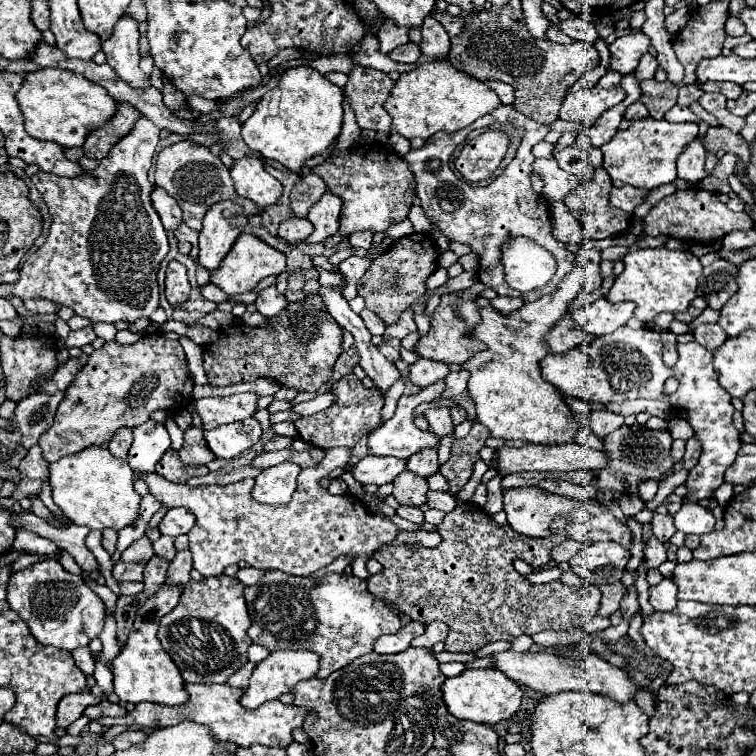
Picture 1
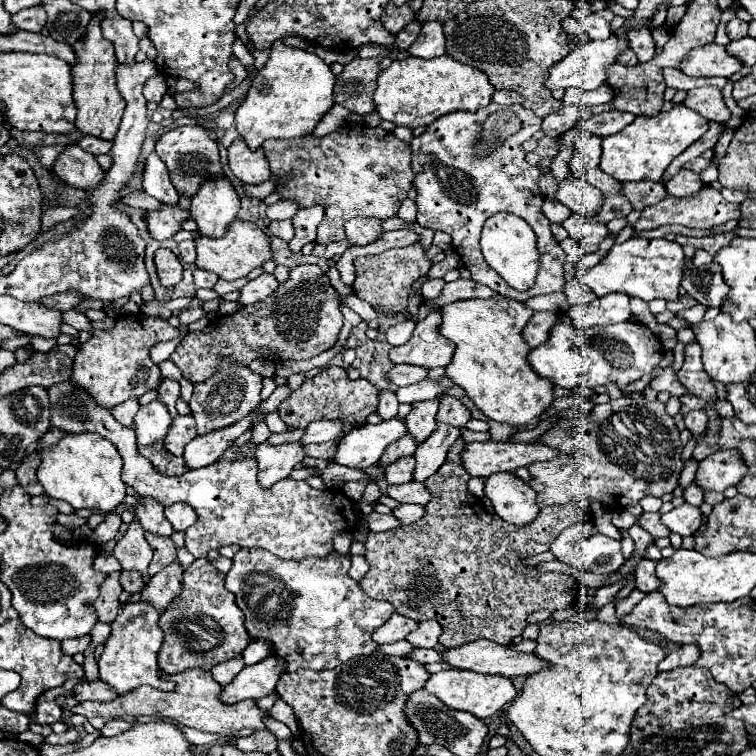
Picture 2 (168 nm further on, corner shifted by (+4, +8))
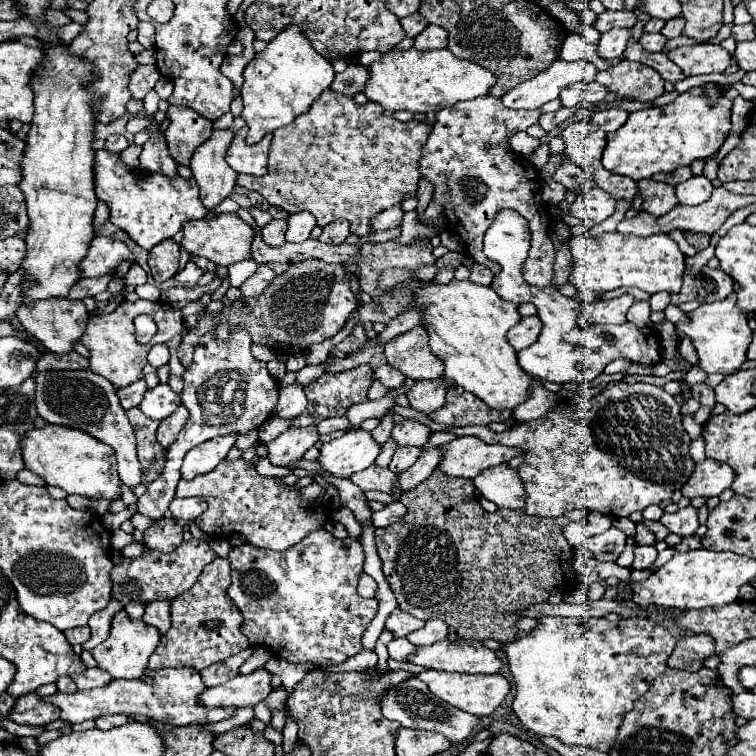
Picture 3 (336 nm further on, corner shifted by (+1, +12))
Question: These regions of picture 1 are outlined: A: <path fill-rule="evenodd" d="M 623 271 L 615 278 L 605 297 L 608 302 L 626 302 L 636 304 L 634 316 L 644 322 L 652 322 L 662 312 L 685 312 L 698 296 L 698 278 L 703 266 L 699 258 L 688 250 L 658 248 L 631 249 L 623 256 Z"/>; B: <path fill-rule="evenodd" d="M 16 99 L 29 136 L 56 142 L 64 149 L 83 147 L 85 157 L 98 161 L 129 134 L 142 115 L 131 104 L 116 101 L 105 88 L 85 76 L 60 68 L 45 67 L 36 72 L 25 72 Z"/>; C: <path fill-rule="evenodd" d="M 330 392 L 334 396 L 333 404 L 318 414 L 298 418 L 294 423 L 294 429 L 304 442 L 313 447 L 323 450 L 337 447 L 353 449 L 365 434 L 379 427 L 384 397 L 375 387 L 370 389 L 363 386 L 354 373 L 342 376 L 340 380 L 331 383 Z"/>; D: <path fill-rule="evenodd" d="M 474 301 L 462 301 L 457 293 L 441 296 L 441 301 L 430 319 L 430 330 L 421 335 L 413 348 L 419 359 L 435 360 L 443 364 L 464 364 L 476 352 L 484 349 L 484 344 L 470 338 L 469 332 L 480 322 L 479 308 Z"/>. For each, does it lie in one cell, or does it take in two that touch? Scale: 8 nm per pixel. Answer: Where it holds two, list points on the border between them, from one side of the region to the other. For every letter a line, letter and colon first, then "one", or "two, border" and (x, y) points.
A: one
B: two, border (116, 101), (116, 107), (111, 117), (86, 136), (82, 144), (83, 146)
C: one
D: one

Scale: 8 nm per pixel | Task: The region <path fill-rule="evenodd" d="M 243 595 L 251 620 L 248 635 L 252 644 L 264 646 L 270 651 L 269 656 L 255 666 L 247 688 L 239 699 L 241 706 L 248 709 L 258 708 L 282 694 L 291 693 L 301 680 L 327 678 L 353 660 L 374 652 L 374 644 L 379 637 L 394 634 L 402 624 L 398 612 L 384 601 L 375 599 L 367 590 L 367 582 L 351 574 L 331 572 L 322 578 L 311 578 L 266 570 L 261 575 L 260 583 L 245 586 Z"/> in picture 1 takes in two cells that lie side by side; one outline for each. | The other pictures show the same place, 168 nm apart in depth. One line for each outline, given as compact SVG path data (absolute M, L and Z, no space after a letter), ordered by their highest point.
M266 570L260 583L245 586L243 592L247 603L251 627L248 635L252 644L264 646L270 652L277 650L307 650L319 655L319 670L316 678L327 678L332 672L344 668L353 660L374 652L379 637L394 634L401 628L398 612L384 601L375 599L367 590L367 582L351 574L325 574L322 578L311 578L286 574L279 570Z
M277 650L269 653L265 660L259 662L254 668L247 688L239 702L241 706L254 709L278 699L282 694L292 692L293 687L301 680L314 679L319 670L319 655L307 650Z

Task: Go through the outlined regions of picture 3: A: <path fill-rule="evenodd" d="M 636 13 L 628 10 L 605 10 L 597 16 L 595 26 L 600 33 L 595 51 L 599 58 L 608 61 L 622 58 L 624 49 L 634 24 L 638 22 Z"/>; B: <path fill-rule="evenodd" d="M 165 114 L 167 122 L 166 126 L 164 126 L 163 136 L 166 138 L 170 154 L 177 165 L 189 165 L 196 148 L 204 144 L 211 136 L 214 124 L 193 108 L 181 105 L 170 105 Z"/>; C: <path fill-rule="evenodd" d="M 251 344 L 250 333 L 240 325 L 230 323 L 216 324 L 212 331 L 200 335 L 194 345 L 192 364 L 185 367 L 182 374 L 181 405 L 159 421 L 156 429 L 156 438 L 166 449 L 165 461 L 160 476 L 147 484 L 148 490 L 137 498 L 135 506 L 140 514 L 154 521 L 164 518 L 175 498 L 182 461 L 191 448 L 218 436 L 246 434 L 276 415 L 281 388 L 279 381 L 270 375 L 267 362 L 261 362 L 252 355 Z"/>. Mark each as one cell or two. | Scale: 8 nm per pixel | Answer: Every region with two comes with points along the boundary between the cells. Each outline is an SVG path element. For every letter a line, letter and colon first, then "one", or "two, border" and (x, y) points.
A: two, border (630, 30), (626, 27), (612, 27), (601, 33)
B: one
C: two, border (181, 405), (187, 410), (187, 422), (181, 428), (175, 440), (166, 449)

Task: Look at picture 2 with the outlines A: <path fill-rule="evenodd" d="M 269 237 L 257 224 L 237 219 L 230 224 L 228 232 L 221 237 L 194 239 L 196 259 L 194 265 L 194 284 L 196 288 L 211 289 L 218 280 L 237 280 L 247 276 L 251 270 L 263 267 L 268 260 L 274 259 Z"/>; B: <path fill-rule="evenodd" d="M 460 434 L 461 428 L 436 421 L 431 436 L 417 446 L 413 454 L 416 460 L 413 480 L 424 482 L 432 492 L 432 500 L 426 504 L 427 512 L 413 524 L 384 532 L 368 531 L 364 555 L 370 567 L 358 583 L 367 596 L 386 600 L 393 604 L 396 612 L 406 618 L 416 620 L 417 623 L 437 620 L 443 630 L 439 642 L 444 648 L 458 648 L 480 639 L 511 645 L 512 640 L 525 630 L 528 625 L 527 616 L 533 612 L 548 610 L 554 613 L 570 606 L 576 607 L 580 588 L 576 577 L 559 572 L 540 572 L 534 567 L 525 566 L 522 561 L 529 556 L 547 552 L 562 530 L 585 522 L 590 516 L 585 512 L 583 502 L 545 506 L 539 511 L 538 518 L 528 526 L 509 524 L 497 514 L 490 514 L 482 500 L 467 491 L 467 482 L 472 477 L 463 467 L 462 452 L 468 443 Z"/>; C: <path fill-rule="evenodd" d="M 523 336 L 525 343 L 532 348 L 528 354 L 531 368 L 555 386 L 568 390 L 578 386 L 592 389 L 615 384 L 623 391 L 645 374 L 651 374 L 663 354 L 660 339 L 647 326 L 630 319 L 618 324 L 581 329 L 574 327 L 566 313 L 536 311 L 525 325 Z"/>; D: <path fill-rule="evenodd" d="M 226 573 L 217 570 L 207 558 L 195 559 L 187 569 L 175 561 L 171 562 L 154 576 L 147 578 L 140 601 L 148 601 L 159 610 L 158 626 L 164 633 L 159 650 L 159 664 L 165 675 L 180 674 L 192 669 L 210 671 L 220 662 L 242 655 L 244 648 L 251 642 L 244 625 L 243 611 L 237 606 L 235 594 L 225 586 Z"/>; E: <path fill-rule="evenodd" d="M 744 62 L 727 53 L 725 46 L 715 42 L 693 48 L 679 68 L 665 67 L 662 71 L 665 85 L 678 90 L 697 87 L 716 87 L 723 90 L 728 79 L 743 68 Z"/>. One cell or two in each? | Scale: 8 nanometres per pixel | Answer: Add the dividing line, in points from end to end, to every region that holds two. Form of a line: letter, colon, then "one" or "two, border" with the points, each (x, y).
A: two, border (196, 268), (199, 267), (203, 270), (212, 271), (219, 279)
B: two, border (459, 436), (448, 447), (442, 464), (424, 483)
C: two, border (559, 314), (558, 320), (552, 326), (547, 340), (532, 349)
D: two, border (184, 569), (180, 592), (161, 613)
E: two, border (678, 68), (694, 77), (724, 76), (728, 78)

